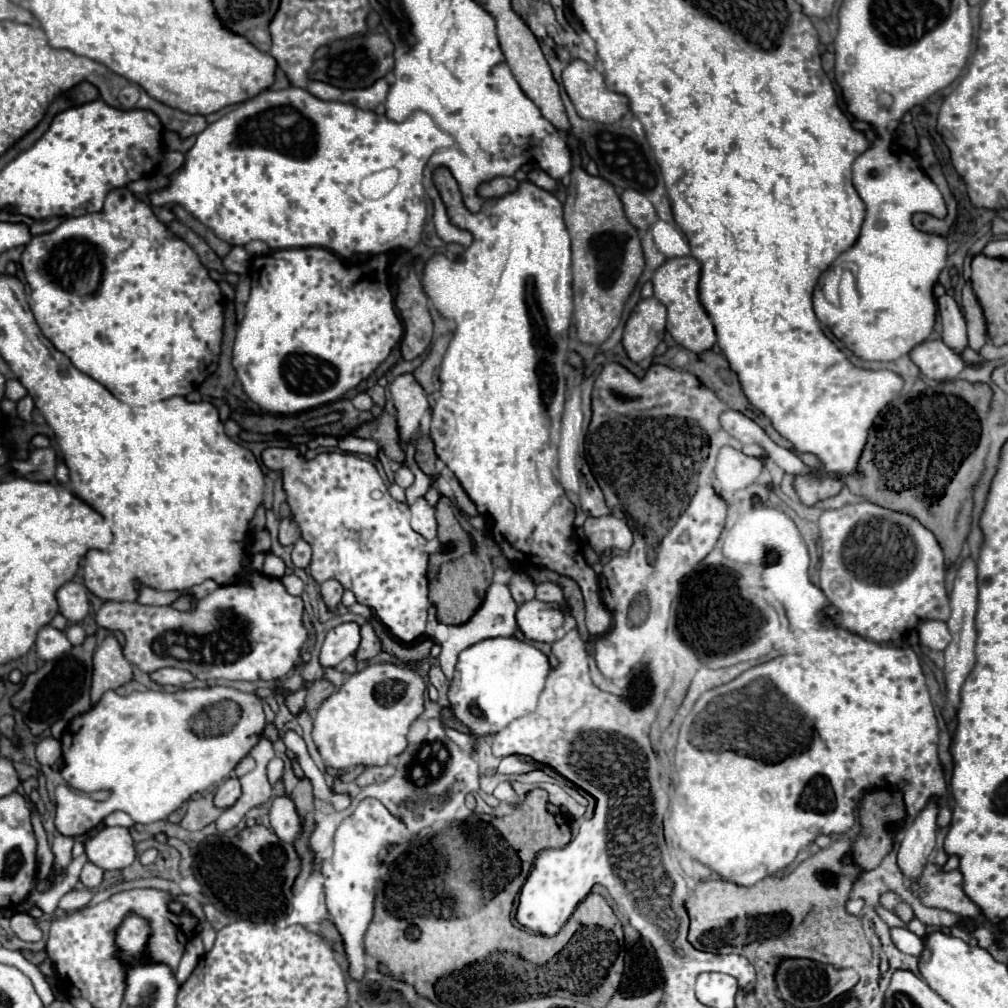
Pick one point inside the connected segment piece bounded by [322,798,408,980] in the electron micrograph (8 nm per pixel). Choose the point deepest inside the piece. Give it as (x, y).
(361, 841)

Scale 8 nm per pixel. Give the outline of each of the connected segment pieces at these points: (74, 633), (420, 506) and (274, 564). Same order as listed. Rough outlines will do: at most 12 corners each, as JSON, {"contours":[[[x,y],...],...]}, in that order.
{"contours":[[[78,624],[66,628],[72,646],[84,642],[86,632]],[[418,498],[412,528],[426,540],[436,538],[434,508]],[[271,553],[265,559],[263,572],[267,576],[281,578],[286,565]]]}

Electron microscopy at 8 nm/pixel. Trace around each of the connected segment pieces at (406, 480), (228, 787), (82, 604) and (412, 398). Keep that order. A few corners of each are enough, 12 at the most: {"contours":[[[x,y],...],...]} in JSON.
{"contours":[[[408,466],[396,472],[396,484],[408,488],[414,482],[414,474]],[[228,778],[214,796],[214,804],[230,808],[242,794],[240,780]],[[74,580],[56,592],[58,612],[82,622],[90,610],[86,586]],[[412,374],[390,384],[398,436],[418,432],[428,398]]]}

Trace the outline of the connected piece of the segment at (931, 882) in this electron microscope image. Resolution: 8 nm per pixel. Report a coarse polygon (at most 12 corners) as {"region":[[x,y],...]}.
{"region":[[926,864],[910,884],[924,906],[986,924],[960,870]]}

